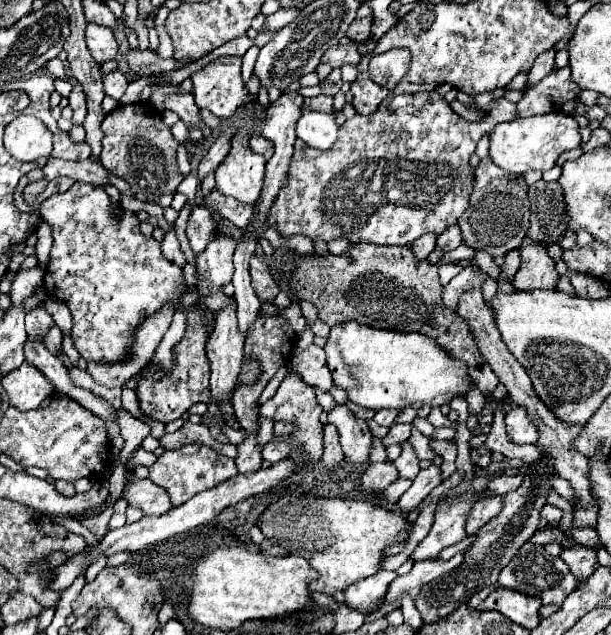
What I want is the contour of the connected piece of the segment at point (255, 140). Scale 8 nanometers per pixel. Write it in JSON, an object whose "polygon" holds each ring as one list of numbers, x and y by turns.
{"polygon":[[252,135,248,143,250,143,250,149,252,149,254,153,264,155,266,159,270,159,270,153,274,153,274,145,270,145,270,141,264,139,264,137,260,137,260,135]]}

